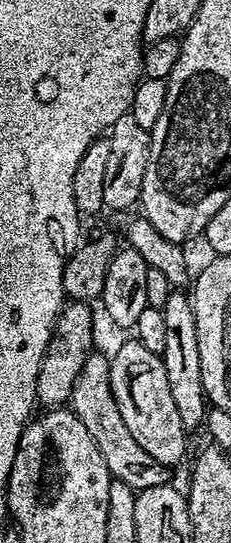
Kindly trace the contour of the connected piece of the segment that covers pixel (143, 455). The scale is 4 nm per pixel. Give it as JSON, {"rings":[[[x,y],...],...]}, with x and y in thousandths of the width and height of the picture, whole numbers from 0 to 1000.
{"rings":[[[398,648],[377,654],[325,705],[307,716],[299,751],[385,788],[385,803],[420,818],[437,840],[455,840],[455,855],[472,862],[485,882],[558,891],[558,899],[589,906],[628,899],[719,895],[745,886],[745,867],[697,856],[593,810],[576,810],[541,773],[524,773],[524,759],[498,750],[498,731],[481,720],[481,670],[468,654]]]}

